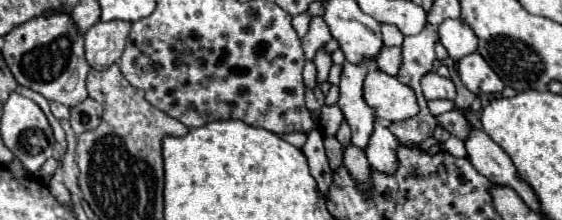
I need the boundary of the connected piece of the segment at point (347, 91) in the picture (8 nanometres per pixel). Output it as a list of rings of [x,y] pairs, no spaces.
[[[367,57],[357,65],[349,61],[343,63],[343,73],[339,83],[339,101],[337,101],[347,125],[351,127],[351,143],[363,151],[369,143],[369,137],[375,125],[375,115],[369,109],[369,105],[365,105],[365,99],[361,97],[363,93],[361,85],[369,65],[371,65],[371,59]]]

